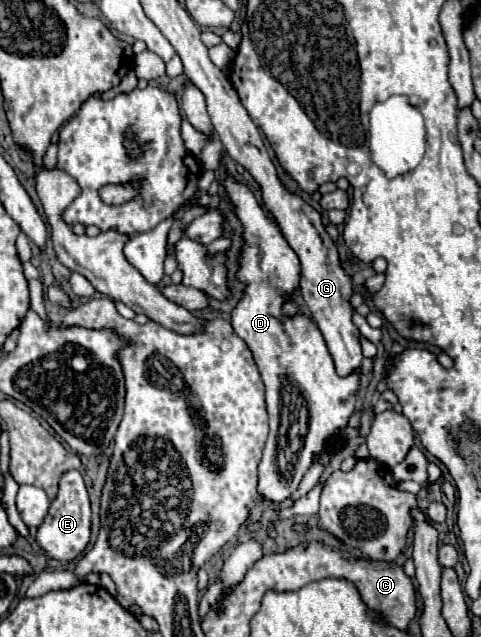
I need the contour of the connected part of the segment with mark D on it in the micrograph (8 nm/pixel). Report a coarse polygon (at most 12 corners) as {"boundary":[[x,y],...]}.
{"boundary":[[229,173],[243,225],[231,311],[269,413],[259,493],[281,503],[355,411],[315,321],[301,265]]}

